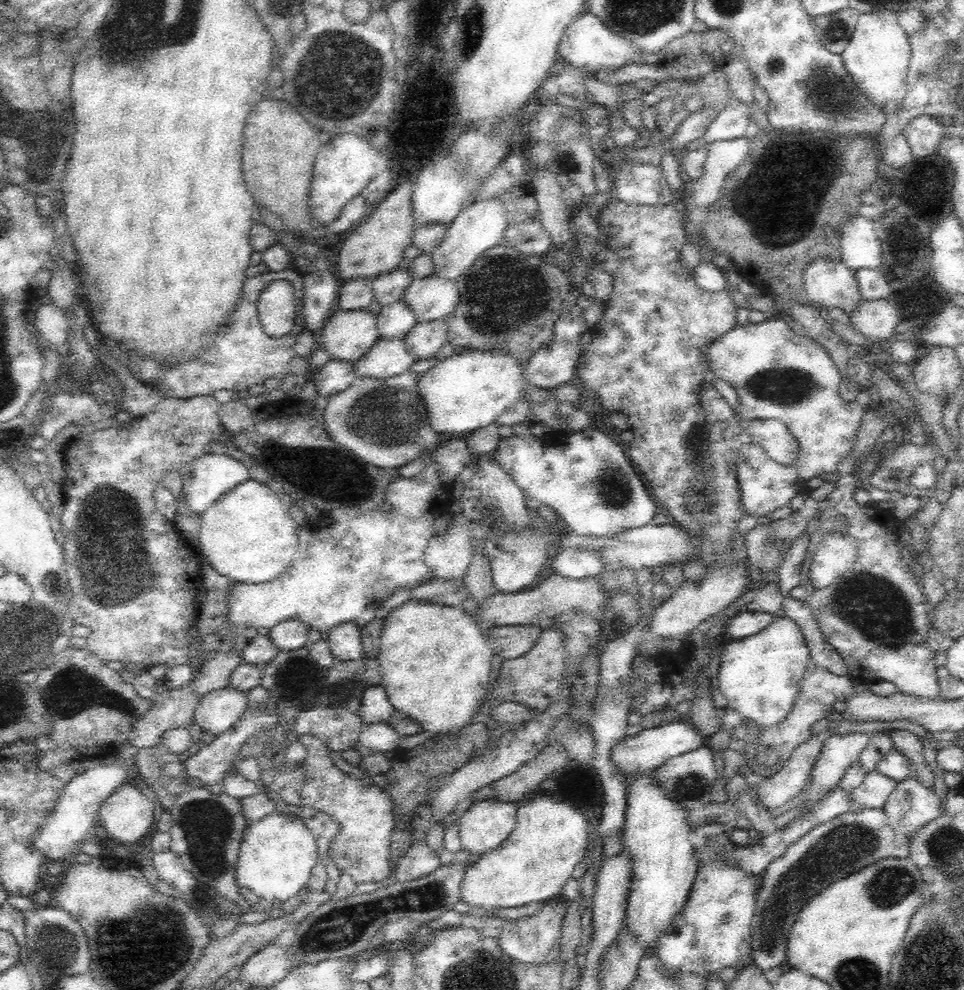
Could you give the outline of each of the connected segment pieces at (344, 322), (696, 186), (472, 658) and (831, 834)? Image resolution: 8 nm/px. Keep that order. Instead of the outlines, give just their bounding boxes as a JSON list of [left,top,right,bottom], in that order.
[[316,307,378,363],[684,137,751,209],[375,600,494,734],[751,808,894,971]]

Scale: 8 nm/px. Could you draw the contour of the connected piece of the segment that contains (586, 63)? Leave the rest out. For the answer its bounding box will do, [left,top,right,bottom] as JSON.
[558,12,639,76]

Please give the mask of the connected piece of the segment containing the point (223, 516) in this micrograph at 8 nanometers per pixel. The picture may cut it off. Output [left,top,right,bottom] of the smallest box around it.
[195,480,298,584]

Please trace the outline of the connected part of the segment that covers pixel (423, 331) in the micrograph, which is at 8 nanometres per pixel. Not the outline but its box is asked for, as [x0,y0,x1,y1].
[403,320,447,361]

